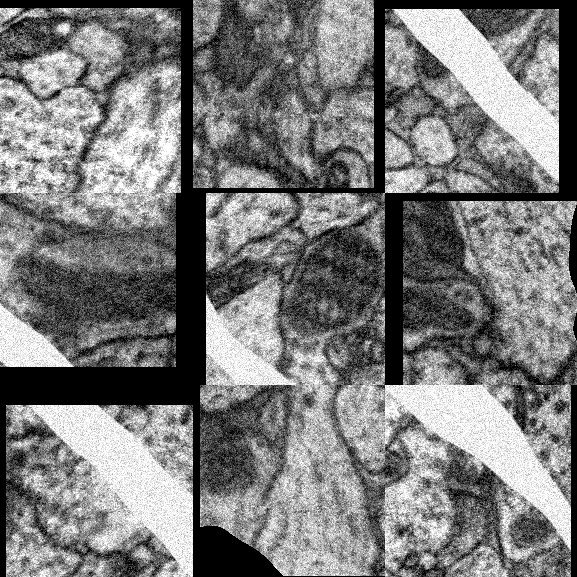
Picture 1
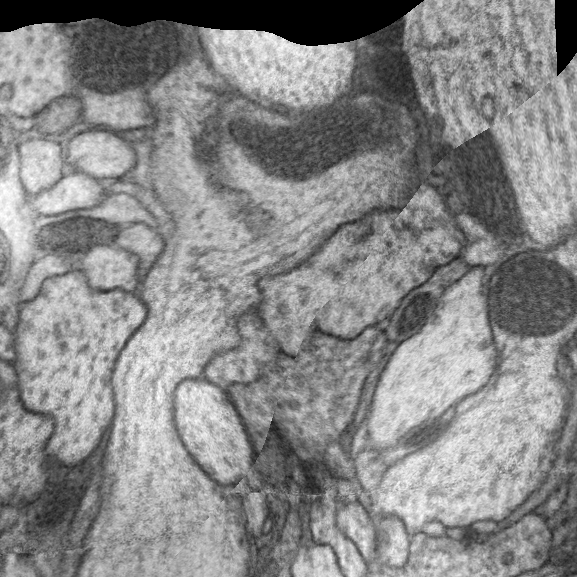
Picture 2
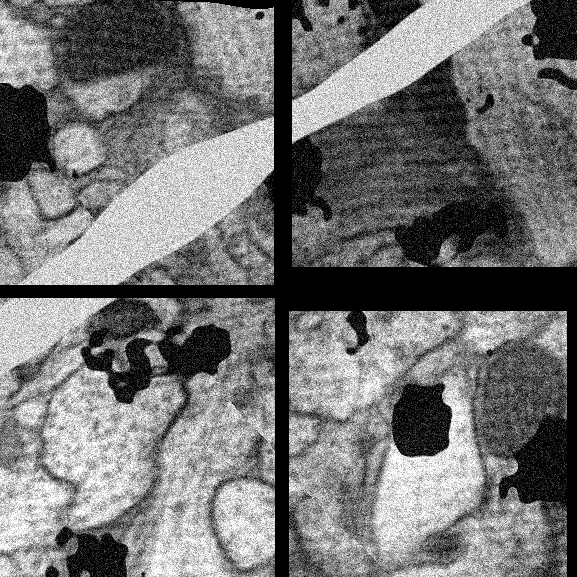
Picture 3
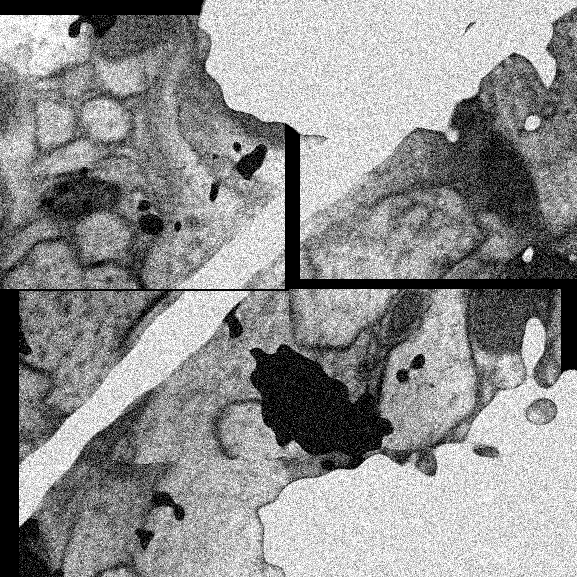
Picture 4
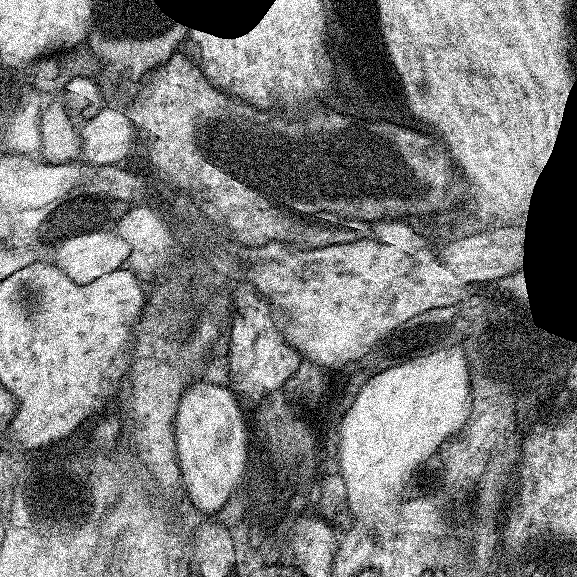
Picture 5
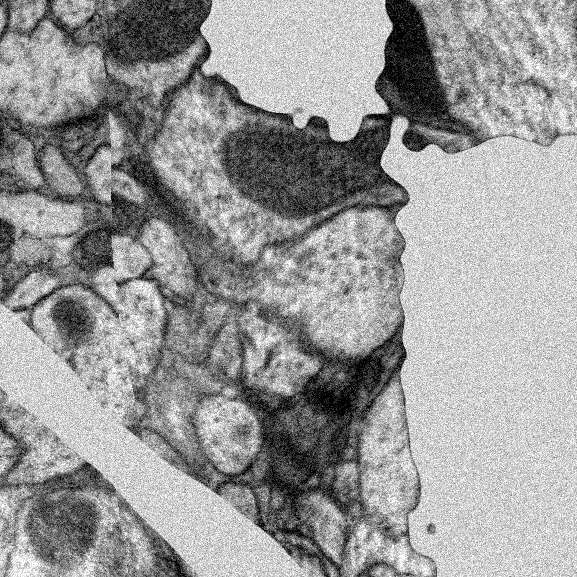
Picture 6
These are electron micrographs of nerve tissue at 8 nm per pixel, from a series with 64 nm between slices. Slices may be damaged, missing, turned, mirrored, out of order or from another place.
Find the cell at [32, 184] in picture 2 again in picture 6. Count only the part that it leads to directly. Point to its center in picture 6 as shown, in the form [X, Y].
[63, 179]

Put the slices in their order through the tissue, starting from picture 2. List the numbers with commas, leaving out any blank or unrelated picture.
2, 4, 3, 1, 5, 6

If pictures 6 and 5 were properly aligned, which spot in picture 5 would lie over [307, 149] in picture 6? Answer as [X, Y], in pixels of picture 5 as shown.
[278, 141]

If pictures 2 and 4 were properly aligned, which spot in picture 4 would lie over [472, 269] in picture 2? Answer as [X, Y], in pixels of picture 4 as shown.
[483, 266]

